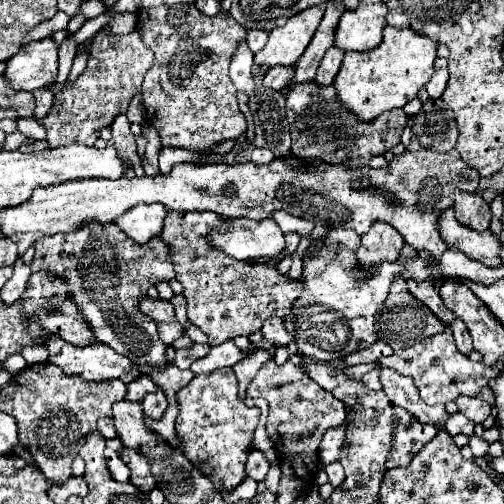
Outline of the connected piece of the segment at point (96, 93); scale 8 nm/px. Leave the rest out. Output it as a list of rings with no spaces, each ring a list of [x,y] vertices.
[[[107,30],[97,32],[89,50],[85,72],[71,86],[57,92],[47,116],[37,120],[47,130],[47,148],[67,146],[73,142],[93,146],[101,128],[111,126],[119,114],[127,112],[131,98],[141,90],[145,72],[153,66],[153,58],[153,50],[141,42],[137,30],[125,36],[107,34]]]

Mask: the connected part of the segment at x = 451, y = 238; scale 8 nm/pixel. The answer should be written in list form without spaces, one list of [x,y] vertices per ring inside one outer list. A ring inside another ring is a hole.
[[[447,208],[439,220],[437,220],[437,230],[441,238],[451,246],[461,250],[473,260],[479,260],[483,264],[503,264],[499,258],[501,242],[493,238],[491,230],[485,232],[475,232],[463,224],[457,222],[455,218],[455,208]]]

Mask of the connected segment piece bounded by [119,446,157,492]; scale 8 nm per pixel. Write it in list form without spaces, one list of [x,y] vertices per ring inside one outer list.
[[[121,446],[119,450],[121,460],[129,466],[131,470],[131,478],[129,482],[133,486],[137,486],[141,492],[151,492],[153,488],[157,488],[157,480],[151,474],[149,468],[149,458],[141,452],[141,448],[129,448],[129,446]]]

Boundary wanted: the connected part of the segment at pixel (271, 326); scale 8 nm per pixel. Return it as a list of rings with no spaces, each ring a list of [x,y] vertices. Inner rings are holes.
[[[279,316],[267,318],[265,324],[263,324],[263,328],[261,328],[261,332],[263,332],[263,336],[265,336],[265,340],[267,340],[269,344],[287,346],[287,344],[293,340],[293,336],[287,334],[287,330],[285,330],[285,326],[283,326],[283,320],[281,320]]]

